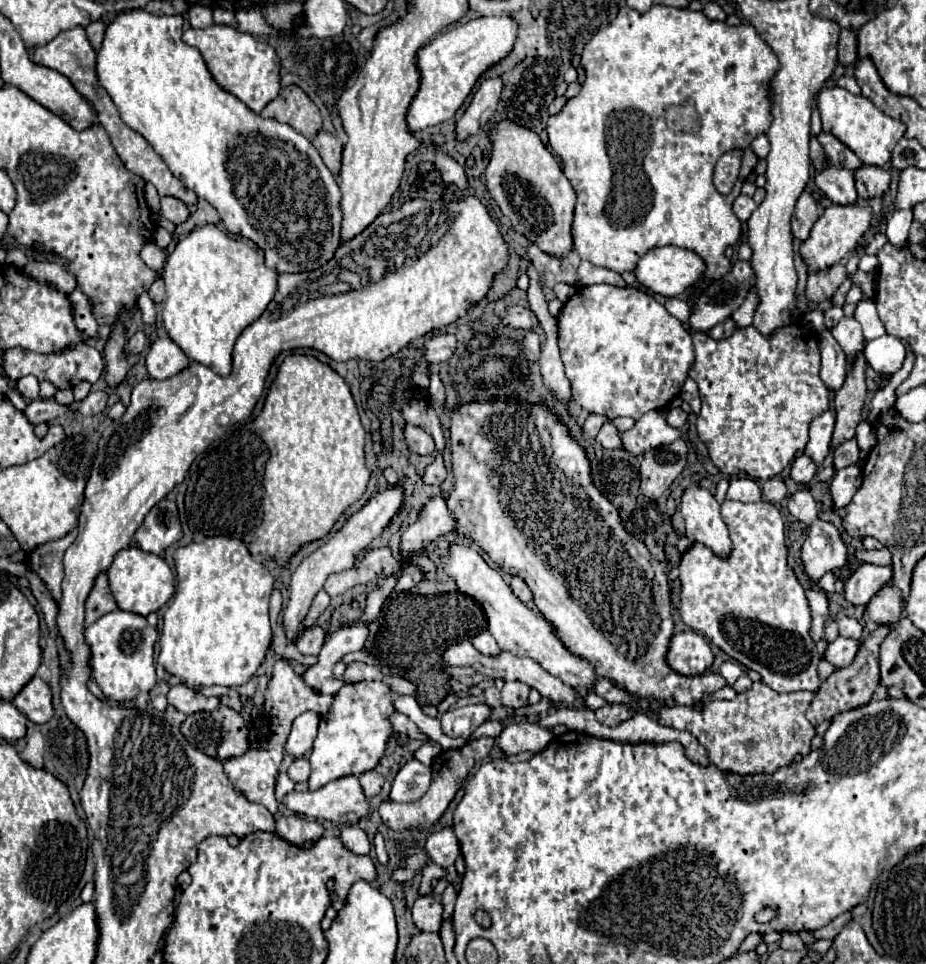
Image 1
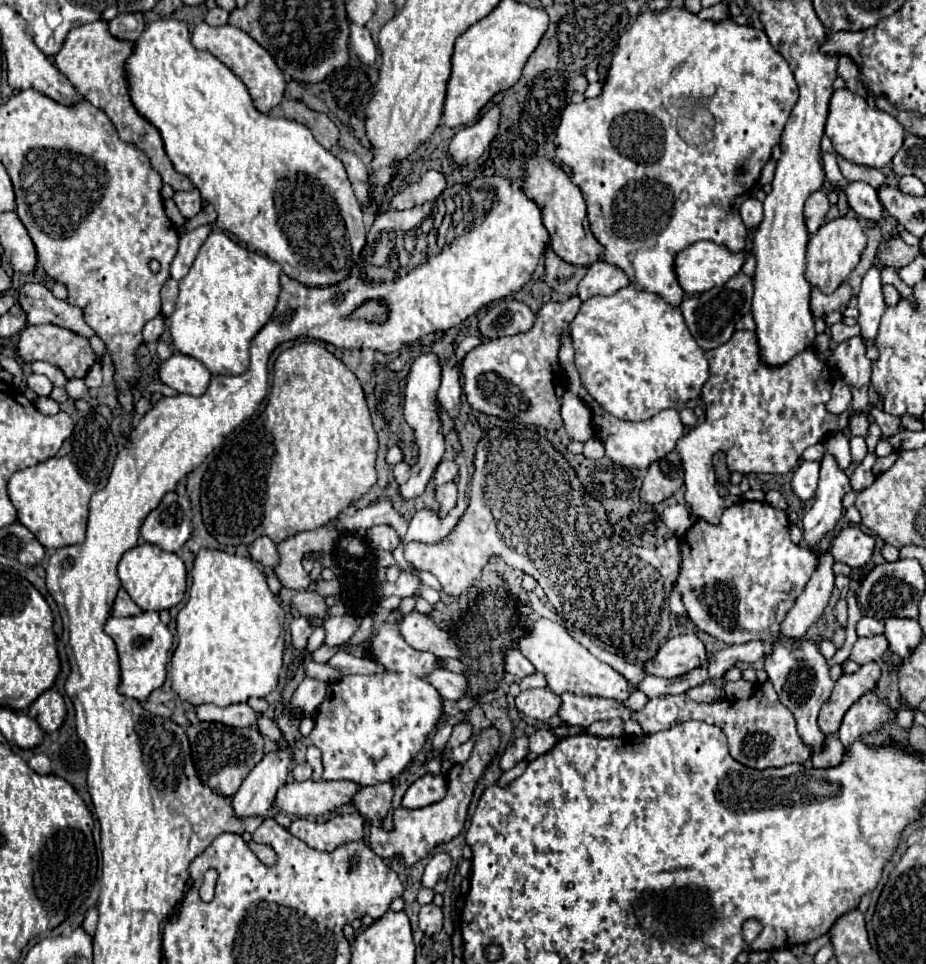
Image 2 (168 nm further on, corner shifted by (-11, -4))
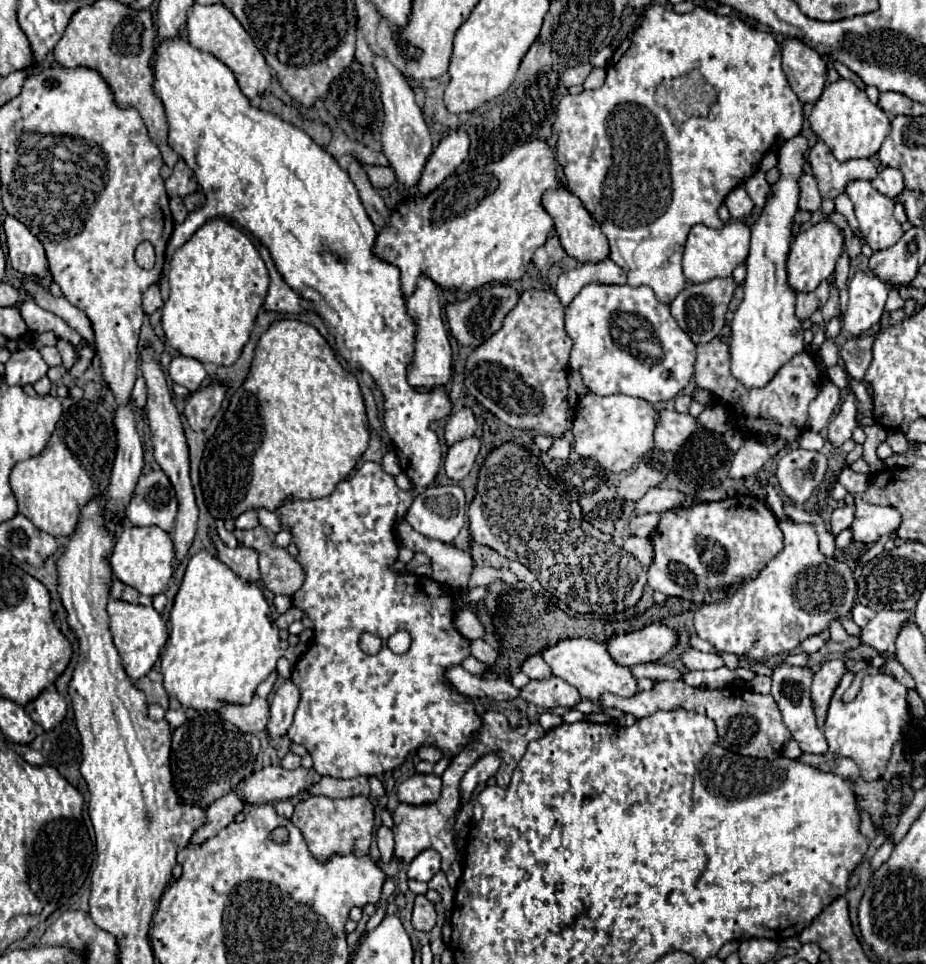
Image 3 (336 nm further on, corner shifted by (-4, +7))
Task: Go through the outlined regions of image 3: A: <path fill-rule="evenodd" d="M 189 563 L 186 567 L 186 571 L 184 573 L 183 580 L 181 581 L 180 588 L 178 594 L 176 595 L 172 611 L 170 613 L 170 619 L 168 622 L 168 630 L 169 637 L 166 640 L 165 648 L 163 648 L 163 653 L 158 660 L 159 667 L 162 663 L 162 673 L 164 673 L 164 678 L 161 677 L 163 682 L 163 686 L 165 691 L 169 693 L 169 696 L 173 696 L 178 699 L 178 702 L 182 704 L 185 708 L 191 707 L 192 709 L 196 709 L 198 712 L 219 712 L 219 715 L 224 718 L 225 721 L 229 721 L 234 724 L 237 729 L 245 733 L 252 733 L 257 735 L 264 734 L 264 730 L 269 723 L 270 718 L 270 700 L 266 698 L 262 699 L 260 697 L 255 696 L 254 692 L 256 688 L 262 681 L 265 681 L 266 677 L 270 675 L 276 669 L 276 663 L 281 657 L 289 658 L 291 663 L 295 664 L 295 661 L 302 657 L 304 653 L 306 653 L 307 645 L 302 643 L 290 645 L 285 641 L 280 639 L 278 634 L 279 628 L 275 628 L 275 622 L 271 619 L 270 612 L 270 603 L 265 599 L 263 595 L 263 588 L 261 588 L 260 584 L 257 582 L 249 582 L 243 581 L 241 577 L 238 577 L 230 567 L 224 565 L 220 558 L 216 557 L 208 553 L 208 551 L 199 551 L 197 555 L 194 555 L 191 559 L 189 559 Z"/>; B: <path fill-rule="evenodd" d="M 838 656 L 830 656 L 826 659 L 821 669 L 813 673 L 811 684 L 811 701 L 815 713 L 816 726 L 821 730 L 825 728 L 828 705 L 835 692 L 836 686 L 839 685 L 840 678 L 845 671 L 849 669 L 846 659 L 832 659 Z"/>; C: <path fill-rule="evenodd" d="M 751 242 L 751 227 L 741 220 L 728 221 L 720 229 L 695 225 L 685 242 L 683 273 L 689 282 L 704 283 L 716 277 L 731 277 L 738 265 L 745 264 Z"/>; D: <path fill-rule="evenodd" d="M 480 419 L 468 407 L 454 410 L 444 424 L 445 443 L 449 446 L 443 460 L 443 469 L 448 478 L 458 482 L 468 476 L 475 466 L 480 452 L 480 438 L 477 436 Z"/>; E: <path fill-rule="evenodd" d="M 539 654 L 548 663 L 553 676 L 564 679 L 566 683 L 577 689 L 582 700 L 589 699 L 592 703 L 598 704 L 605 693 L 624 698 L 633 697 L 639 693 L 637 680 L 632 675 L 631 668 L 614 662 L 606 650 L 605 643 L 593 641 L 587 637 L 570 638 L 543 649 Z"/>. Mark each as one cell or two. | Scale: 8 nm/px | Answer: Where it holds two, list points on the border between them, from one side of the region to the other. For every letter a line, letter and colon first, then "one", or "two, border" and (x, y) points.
A: two, border (255, 696), (250, 702), (245, 704), (225, 703), (219, 711)
B: one
C: one
D: two, border (475, 433), (461, 439), (448, 445)
E: one

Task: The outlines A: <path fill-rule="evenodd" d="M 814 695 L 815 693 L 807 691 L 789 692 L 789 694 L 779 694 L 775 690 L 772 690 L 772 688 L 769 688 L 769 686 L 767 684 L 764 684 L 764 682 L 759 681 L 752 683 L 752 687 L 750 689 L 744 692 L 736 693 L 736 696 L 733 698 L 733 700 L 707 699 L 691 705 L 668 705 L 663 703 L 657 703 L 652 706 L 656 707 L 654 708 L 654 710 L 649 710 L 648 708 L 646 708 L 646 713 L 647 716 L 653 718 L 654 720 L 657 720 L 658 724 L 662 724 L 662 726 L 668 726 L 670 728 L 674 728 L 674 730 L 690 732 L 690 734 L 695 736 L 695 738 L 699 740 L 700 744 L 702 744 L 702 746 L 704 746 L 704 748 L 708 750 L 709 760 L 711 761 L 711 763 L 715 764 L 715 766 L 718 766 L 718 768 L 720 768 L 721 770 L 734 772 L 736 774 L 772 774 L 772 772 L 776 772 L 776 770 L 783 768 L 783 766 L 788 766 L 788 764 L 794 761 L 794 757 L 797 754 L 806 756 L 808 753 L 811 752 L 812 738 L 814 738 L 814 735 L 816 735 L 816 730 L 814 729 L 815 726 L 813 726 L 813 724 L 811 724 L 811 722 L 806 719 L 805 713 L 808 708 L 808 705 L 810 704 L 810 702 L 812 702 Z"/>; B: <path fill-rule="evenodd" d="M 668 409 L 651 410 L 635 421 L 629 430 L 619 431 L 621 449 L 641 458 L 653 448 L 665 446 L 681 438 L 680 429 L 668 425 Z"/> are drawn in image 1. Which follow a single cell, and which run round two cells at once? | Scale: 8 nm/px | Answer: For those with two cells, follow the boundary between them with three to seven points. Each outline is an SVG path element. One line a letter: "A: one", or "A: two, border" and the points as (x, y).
A: one
B: one

